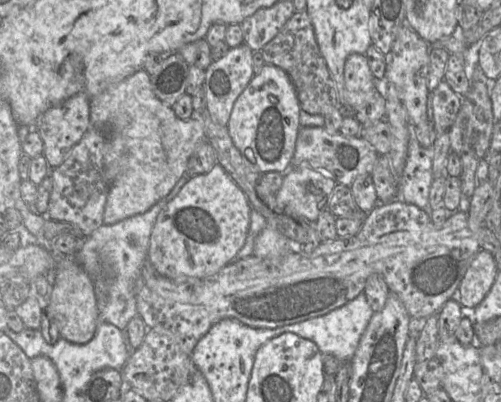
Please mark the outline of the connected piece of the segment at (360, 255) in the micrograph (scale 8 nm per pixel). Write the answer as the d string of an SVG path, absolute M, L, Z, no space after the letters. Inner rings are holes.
M393 200L378 203L362 224L357 234L350 238L336 238L321 242L311 253L297 250L276 258L251 255L233 260L217 273L204 278L178 278L175 280L158 274L155 278L140 278L136 285L138 315L147 328L166 335L178 343L180 349L191 355L197 342L213 324L224 318L236 318L254 328L279 328L325 315L357 297L365 288L367 278L374 273L383 276L391 292L405 305L411 319L426 320L438 314L442 306L456 297L465 272L481 250L477 234L469 228L467 211L456 210L443 224L434 224L421 208Z

